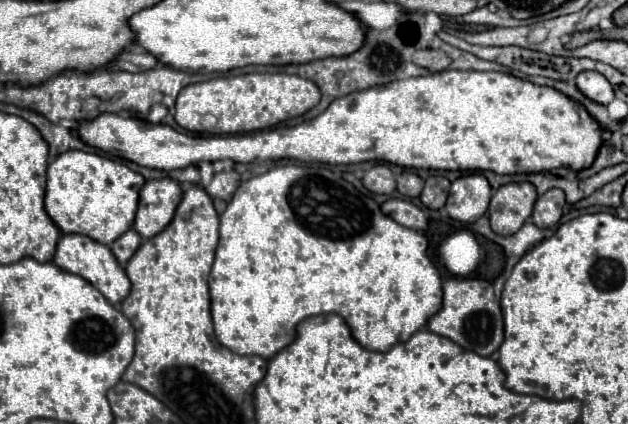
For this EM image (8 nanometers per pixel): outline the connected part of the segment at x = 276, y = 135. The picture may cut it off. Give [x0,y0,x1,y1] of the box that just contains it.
[78,70,602,174]

